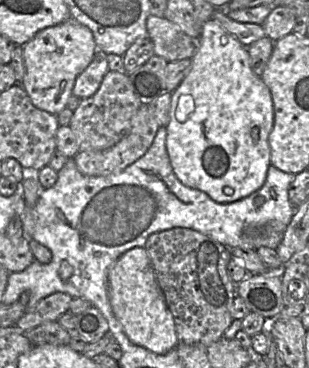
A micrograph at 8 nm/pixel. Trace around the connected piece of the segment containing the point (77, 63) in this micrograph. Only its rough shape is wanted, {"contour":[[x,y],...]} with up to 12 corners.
{"contour":[[70,18],[23,45],[21,83],[58,115],[97,52]]}

